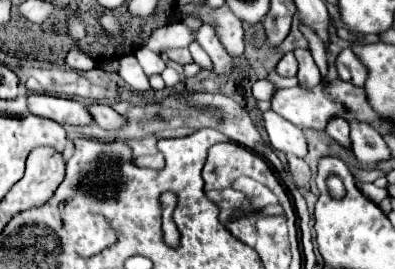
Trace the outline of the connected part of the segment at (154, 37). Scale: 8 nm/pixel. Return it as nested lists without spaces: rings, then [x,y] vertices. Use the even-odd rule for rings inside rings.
[[[173,22],[173,24],[167,24],[167,26],[161,26],[161,28],[153,30],[153,34],[149,36],[147,44],[149,44],[151,50],[161,54],[167,48],[189,46],[193,42],[193,38],[195,36],[181,22]]]

